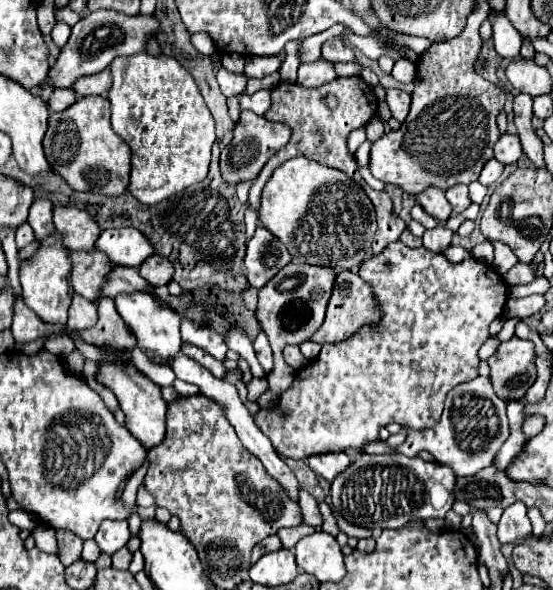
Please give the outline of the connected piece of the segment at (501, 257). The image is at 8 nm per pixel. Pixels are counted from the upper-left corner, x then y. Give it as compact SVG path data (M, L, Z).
M491 241L493 247L495 247L495 261L493 261L493 269L499 273L499 275L505 275L513 265L519 263L517 255L511 251L511 247L507 247L505 243L501 241Z

